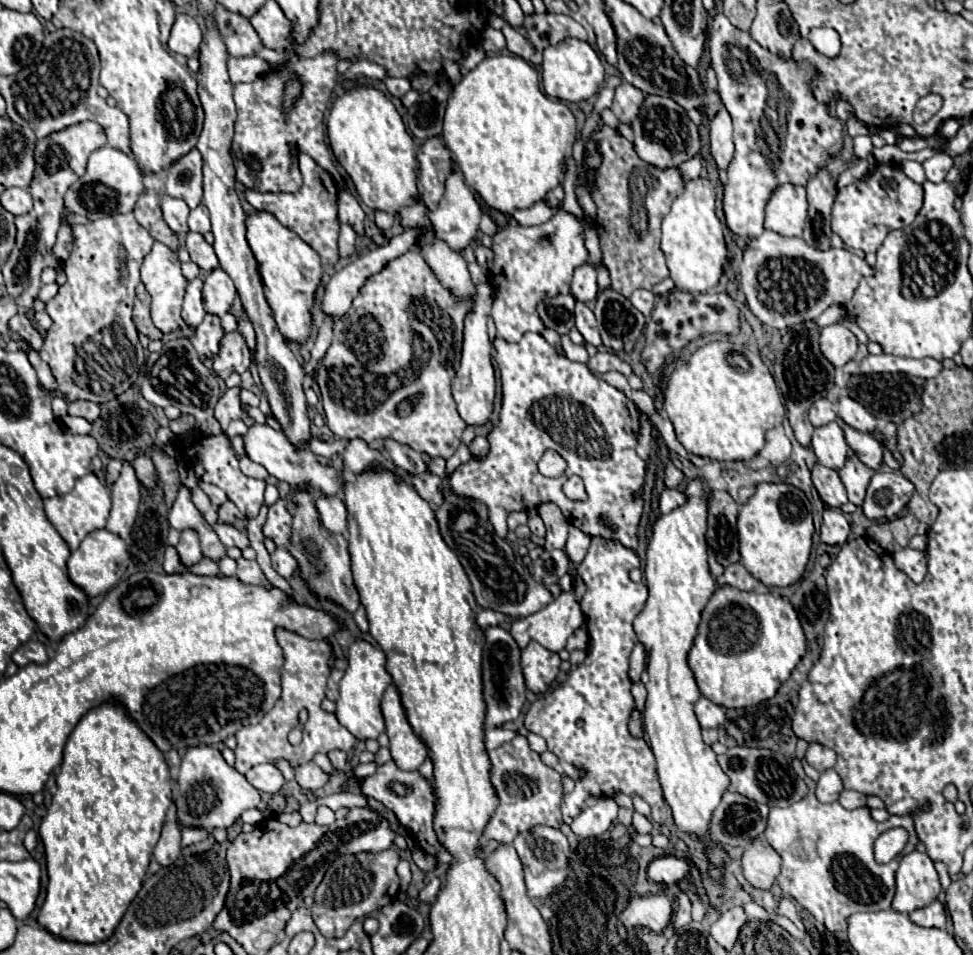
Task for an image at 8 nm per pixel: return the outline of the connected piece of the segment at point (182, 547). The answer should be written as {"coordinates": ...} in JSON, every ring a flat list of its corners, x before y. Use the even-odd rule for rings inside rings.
{"coordinates":[[183,530,181,532,181,540,177,544,177,552,179,552,179,560,185,568,191,568,195,566,201,558,203,558,203,552,201,552,201,542,199,542,199,536,197,532,193,530]]}

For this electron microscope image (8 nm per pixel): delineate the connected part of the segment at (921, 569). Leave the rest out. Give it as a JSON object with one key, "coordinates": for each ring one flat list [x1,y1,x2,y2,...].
{"coordinates":[[903,548,893,554,893,562,903,570,915,584,919,584,927,574,927,554,913,548]]}

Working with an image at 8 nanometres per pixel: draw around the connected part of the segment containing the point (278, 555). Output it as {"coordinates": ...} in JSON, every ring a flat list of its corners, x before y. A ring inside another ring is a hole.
{"coordinates":[[277,546,277,550,271,554,271,564,283,578,291,578,293,570,297,568,297,560,291,556,287,548,281,548,281,546]]}

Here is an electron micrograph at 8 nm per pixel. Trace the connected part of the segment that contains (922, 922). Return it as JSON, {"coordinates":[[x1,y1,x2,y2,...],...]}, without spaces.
{"coordinates":[[935,900,933,904,929,904,925,908,919,908,919,910,911,912,909,918,917,926,931,926,931,928,939,928,939,930,945,930,945,922,947,922,945,906,939,900]]}

